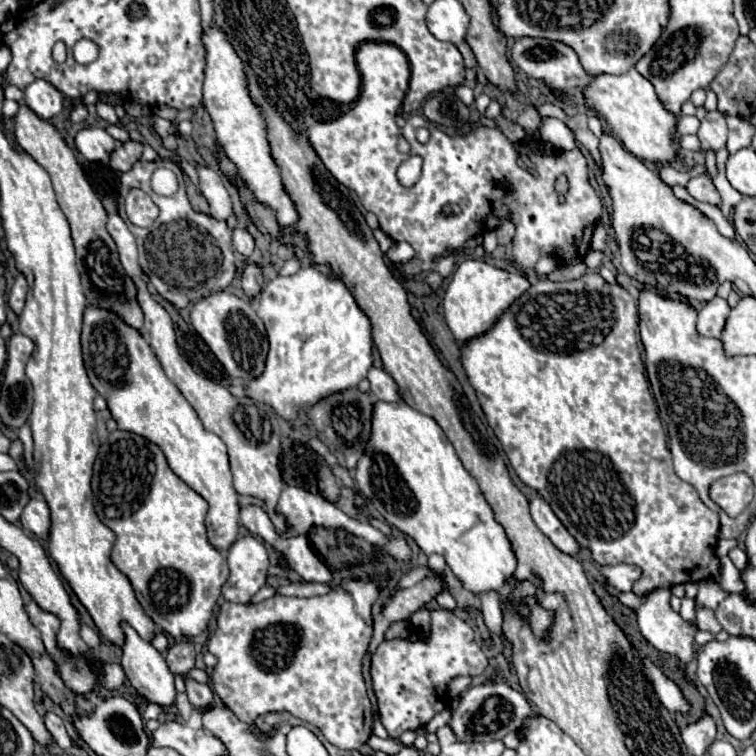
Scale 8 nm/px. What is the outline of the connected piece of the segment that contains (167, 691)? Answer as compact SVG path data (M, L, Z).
M124 625L124 633L126 633L126 643L122 647L124 655L122 655L122 669L128 677L128 681L132 683L132 687L148 699L148 703L156 703L160 707L174 707L176 705L176 687L174 687L174 675L170 673L166 659L144 639L138 637L138 633L134 629L130 629L128 625Z

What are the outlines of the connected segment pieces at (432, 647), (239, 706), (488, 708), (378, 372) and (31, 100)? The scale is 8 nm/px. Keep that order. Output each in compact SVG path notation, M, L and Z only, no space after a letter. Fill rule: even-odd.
M432 611L432 627L430 627L430 637L428 639L418 639L418 641L404 641L404 639L392 639L392 641L382 641L376 653L372 655L372 683L374 683L374 693L378 699L378 711L380 711L380 721L386 727L388 735L392 739L398 739L404 731L408 729L418 729L426 725L434 717L434 707L446 705L446 685L450 679L458 675L482 675L488 669L488 657L476 643L474 629L458 619L450 611ZM388 689L396 689L396 695L388 697Z
M370 575L368 579L342 579L336 587L330 589L330 593L320 595L320 597L308 597L308 599L300 599L300 597L284 597L284 595L274 595L262 603L256 605L238 605L238 603L230 603L224 601L220 605L218 617L216 617L216 631L212 633L212 637L208 639L206 647L208 651L218 659L216 667L210 671L210 683L216 691L216 695L222 699L222 703L242 721L252 723L258 715L264 713L272 713L272 711L288 711L294 717L316 725L322 735L336 747L340 749L360 749L360 745L364 745L368 741L368 737L372 735L372 705L368 699L366 685L364 685L364 677L362 677L362 659L368 651L368 643L372 639L372 605L376 603L378 595L382 589L388 587L388 581L392 579L392 575Z
M490 683L490 685L474 685L468 687L466 693L462 693L462 699L458 707L452 713L450 727L458 741L476 741L476 743L486 743L486 741L496 741L502 739L504 735L518 731L522 725L522 719L534 715L530 709L530 703L526 697L506 683Z
M372 367L368 371L368 379L370 379L370 391L376 399L390 401L390 403L402 403L400 389L398 389L396 381L386 371Z
M36 79L24 89L24 105L44 121L50 121L64 109L64 95L44 79Z

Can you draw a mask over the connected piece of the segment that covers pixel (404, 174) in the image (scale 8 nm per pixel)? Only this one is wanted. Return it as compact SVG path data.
M412 155L410 159L406 159L400 167L398 167L398 181L406 187L414 185L420 177L420 169L422 169L423 160L418 155Z

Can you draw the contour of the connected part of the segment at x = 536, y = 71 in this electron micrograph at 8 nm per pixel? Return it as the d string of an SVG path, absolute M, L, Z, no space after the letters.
M520 37L514 41L510 49L512 61L532 79L544 81L548 87L554 89L574 89L574 87L584 87L590 81L590 75L582 69L578 55L564 43L560 41L550 41L550 39L534 39L534 37Z

